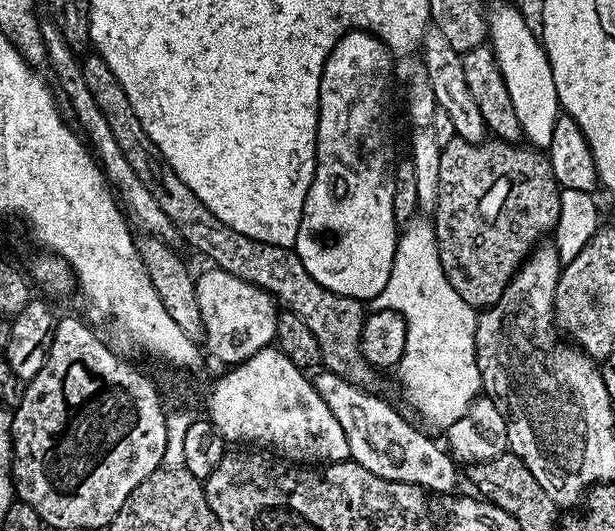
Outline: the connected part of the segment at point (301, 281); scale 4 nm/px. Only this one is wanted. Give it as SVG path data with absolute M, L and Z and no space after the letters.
M91 54L87 60L81 61L81 65L88 90L92 92L101 114L107 119L108 127L112 130L121 153L139 176L140 182L159 203L160 209L171 219L170 225L175 233L179 237L182 235L200 255L207 256L213 267L254 284L257 288L263 288L281 301L289 311L296 313L304 321L304 326L312 330L312 335L320 346L325 371L334 372L358 388L373 389L379 373L362 353L362 326L367 317L367 313L362 312L363 301L336 294L320 286L320 282L316 282L316 278L312 278L312 274L304 270L304 262L300 262L298 253L293 248L260 242L256 238L248 238L232 230L232 226L224 226L224 222L220 222L220 218L216 218L216 214L212 214L212 210L208 210L208 206L204 206L204 202L200 202L200 198L196 198L196 194L188 190L184 181L163 160L156 142L152 142L144 126L140 126L136 110L132 110L132 102L128 102L128 94L124 94L124 86L120 86L116 74L112 74L104 58Z

